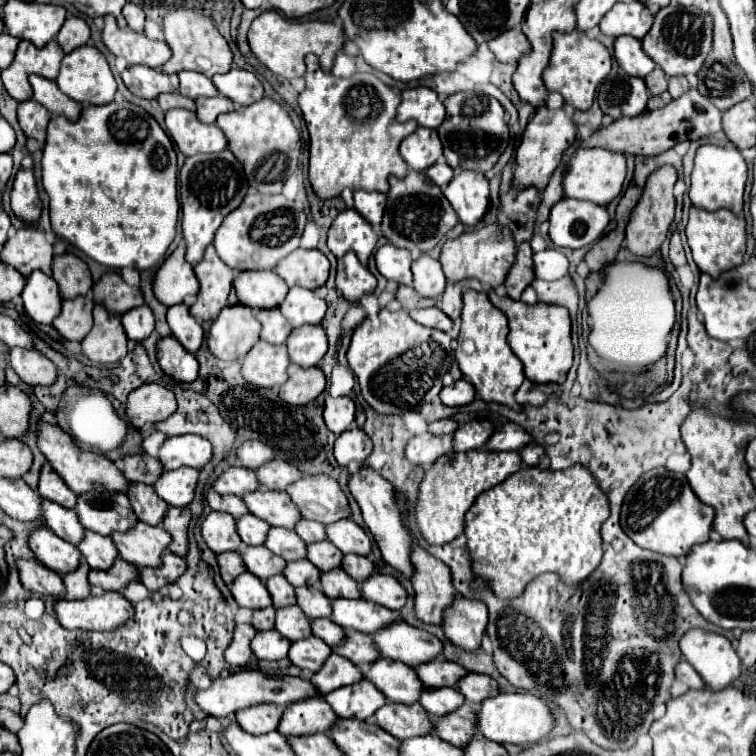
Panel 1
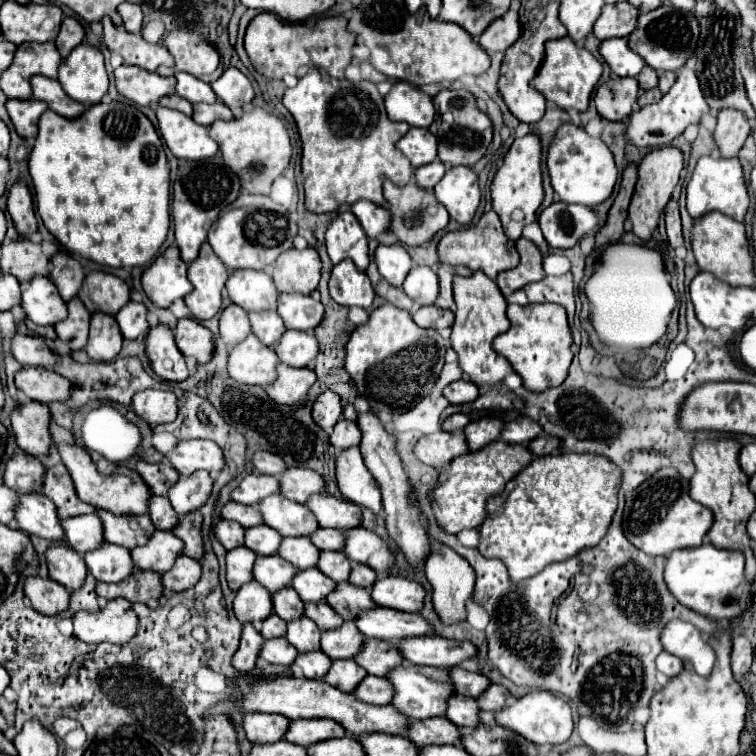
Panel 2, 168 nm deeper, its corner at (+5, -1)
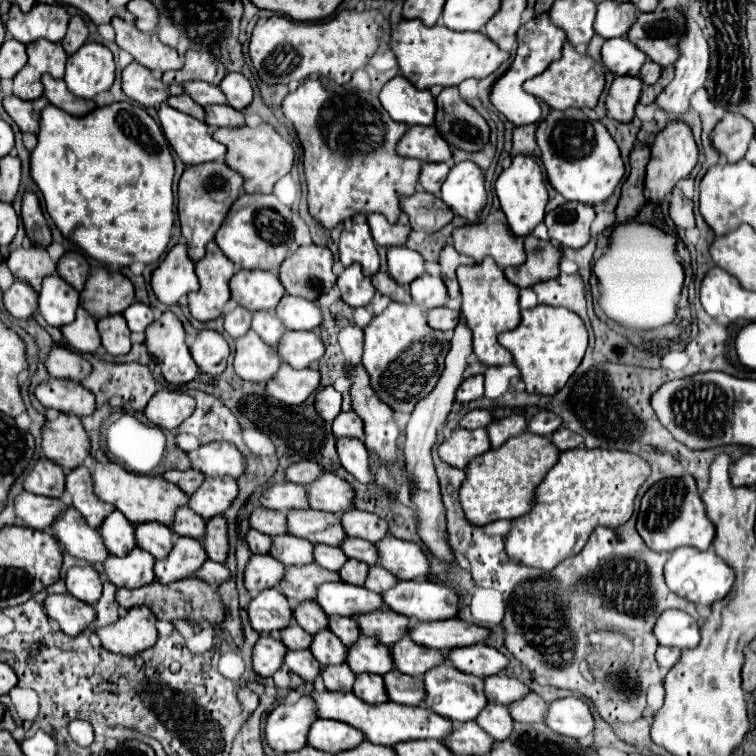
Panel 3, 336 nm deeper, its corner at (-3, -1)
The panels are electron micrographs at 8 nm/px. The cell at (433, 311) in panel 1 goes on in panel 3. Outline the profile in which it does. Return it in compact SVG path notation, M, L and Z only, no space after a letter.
M434 308L428 310L428 326L434 330L454 330L458 320L460 320L460 312L458 310L450 310L450 308Z

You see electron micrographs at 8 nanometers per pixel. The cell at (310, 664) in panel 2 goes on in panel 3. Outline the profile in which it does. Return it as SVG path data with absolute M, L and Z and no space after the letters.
M348 664L338 666L324 666L322 680L330 692L352 692L356 674L348 668Z

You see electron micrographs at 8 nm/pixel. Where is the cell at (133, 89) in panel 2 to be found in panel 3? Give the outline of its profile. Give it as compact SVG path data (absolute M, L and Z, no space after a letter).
M132 62L122 70L122 90L140 106L152 108L158 108L170 96L184 92L182 86L164 86L164 82L158 80L152 70L140 66L138 62Z

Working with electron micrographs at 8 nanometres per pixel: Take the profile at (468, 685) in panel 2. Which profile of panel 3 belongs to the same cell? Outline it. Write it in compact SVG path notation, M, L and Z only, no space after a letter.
M504 672L484 678L484 686L486 686L488 700L496 702L496 704L504 704L504 706L514 704L532 692L524 682L520 682L518 678L512 678Z

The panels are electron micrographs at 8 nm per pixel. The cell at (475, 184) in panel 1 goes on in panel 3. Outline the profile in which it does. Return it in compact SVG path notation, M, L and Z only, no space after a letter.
M458 162L450 168L440 196L458 216L476 222L484 204L484 172L474 162Z

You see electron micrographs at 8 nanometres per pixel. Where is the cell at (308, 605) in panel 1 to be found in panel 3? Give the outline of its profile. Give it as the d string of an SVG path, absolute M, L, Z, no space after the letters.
M330 616L330 630L342 640L342 644L352 646L356 644L356 640L360 638L360 628L358 622L352 618L344 618L344 616Z

